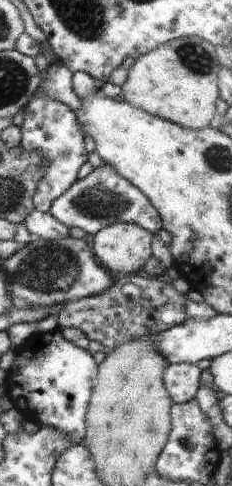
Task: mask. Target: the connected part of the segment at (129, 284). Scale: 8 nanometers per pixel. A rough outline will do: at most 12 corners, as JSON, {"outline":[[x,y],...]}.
{"outline":[[143,272],[68,302],[58,329],[103,348],[184,323],[188,297]]}

